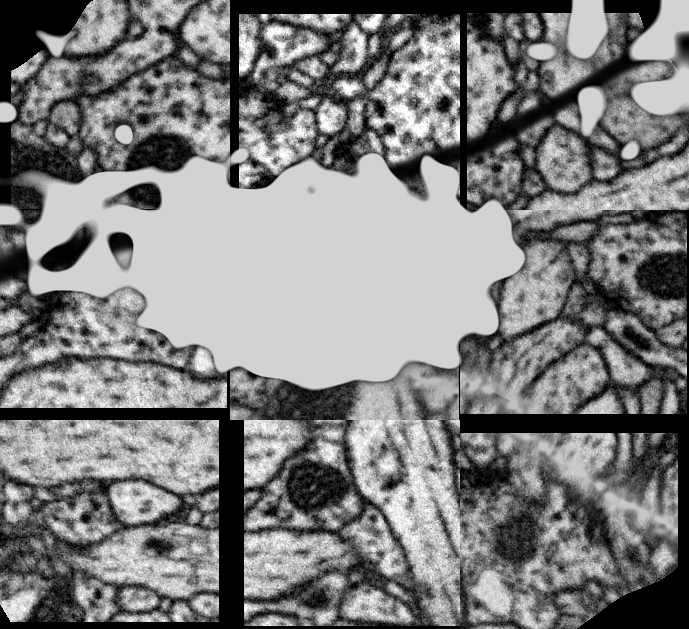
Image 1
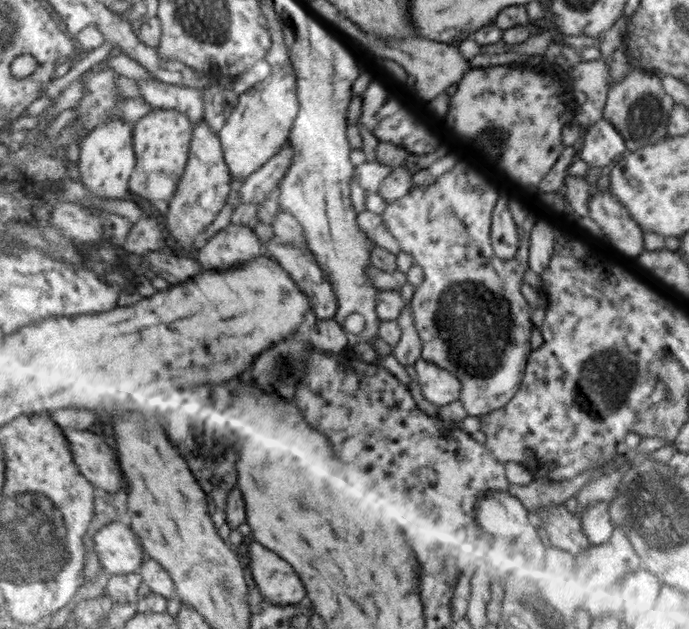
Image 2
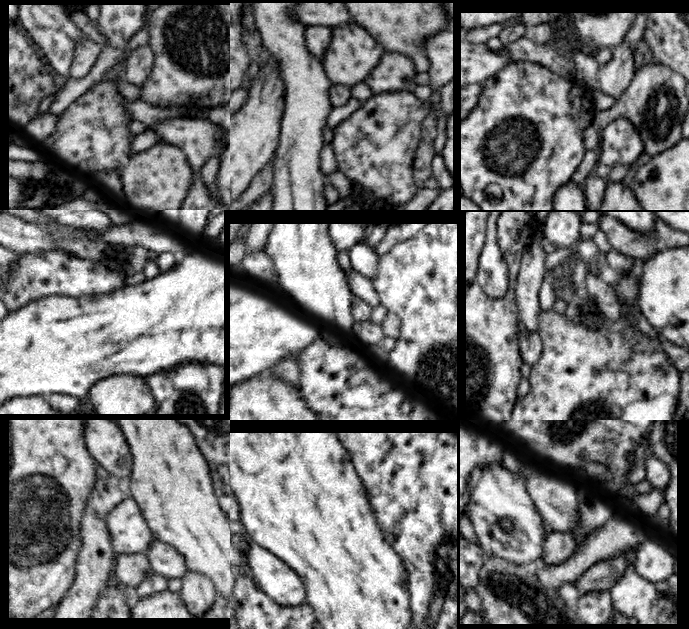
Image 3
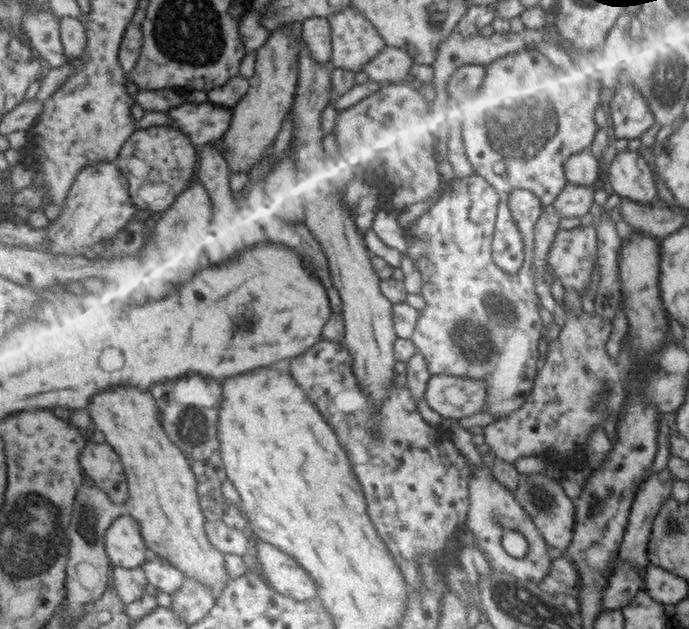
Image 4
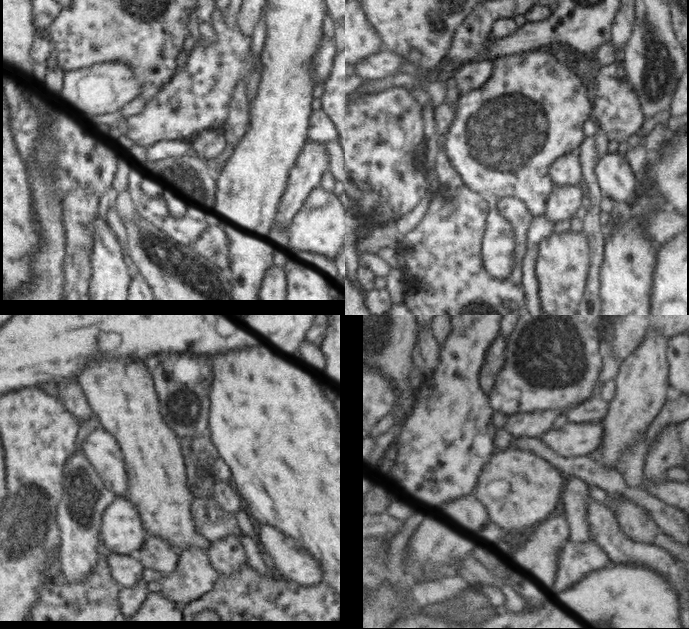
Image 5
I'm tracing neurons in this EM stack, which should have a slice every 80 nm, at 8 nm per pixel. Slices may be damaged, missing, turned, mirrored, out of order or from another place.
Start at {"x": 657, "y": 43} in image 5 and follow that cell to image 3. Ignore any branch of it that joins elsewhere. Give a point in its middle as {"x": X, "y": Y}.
{"x": 655, "y": 103}

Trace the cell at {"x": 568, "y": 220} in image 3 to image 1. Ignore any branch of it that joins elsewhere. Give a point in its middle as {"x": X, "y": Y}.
{"x": 330, "y": 117}

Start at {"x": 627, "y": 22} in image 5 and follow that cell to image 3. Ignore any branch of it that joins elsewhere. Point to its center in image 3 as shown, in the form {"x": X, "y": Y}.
{"x": 615, "y": 78}

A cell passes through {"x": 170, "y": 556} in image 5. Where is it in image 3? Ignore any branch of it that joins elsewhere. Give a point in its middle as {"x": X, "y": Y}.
{"x": 166, "y": 561}

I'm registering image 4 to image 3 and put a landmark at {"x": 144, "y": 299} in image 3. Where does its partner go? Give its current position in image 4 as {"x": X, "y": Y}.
{"x": 144, "y": 322}

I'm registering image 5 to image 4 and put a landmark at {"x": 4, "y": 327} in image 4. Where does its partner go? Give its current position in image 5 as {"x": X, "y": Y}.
{"x": 382, "y": 623}

